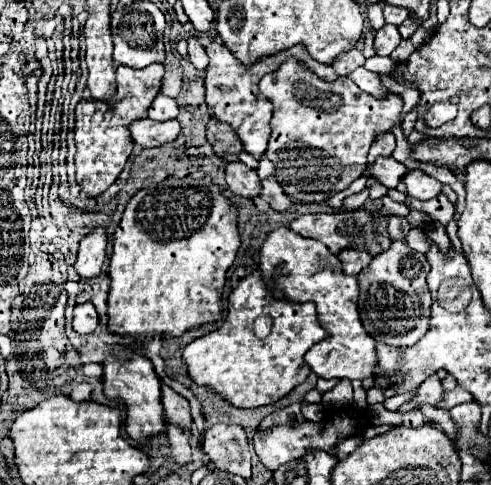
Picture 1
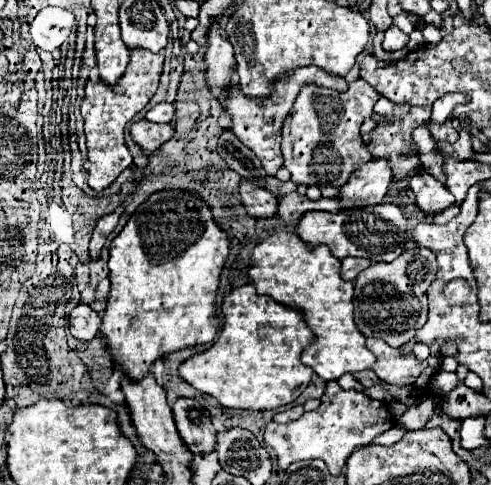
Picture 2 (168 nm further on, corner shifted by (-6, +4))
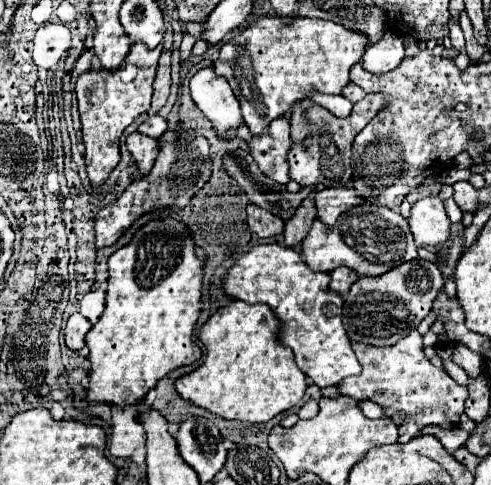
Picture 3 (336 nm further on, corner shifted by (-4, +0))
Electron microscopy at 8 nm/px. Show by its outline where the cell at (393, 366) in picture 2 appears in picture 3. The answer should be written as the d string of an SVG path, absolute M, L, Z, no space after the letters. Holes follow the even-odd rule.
M409 332L409 336L401 338L393 346L377 348L355 342L353 352L361 364L361 374L345 378L339 384L341 396L351 396L355 400L371 400L383 408L383 416L393 418L395 414L403 414L403 422L399 424L399 442L409 442L419 436L425 426L439 426L443 430L451 430L459 426L459 416L463 414L467 400L467 386L457 384L445 370L435 368L427 356L423 354L421 334Z

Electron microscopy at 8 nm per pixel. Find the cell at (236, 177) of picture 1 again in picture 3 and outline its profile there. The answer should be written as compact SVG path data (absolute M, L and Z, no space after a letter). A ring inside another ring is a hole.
M253 204L247 206L247 224L259 238L275 238L285 228L285 222L279 216L273 216L271 212L265 212Z

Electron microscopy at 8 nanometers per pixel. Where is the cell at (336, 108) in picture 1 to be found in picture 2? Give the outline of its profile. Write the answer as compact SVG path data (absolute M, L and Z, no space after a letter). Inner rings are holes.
M363 78L349 84L349 90L335 92L317 84L305 84L283 124L281 152L285 168L291 172L291 180L303 186L333 186L341 188L347 184L347 176L355 168L371 160L367 142L361 138L361 124L365 118L373 116L373 106L379 100L375 88L371 88ZM319 146L319 160L315 160L315 150Z

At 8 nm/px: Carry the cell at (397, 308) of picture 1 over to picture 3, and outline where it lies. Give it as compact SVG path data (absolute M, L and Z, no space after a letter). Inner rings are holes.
M427 260L405 262L379 278L357 278L351 290L343 296L343 326L349 340L371 346L395 344L429 314L443 282L441 270Z

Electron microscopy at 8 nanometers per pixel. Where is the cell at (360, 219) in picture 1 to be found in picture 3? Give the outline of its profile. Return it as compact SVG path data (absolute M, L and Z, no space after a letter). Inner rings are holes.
M371 204L369 210L361 206L341 214L333 228L315 220L303 240L303 260L313 272L333 272L337 266L347 266L359 276L381 276L391 268L417 258L417 246L407 220L399 212L375 204Z

